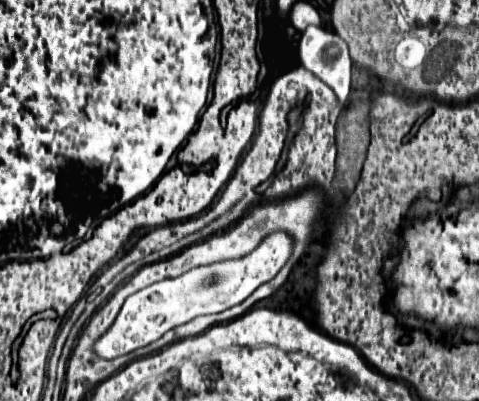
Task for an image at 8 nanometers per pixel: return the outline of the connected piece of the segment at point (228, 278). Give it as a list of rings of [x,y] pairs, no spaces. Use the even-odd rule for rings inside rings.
[[[274,231],[266,235],[264,241],[258,243],[258,247],[248,253],[246,257],[240,259],[230,259],[230,261],[218,261],[210,265],[200,265],[192,267],[186,271],[182,277],[174,279],[164,279],[154,285],[148,285],[136,293],[132,293],[110,329],[94,343],[94,353],[102,359],[116,359],[120,355],[126,355],[134,349],[146,347],[152,341],[160,339],[166,331],[198,317],[198,315],[208,315],[208,313],[220,313],[226,311],[238,303],[242,303],[250,293],[254,293],[262,283],[268,283],[290,259],[294,249],[294,237],[284,231]],[[206,277],[214,277],[214,285],[204,287],[202,281]]]

